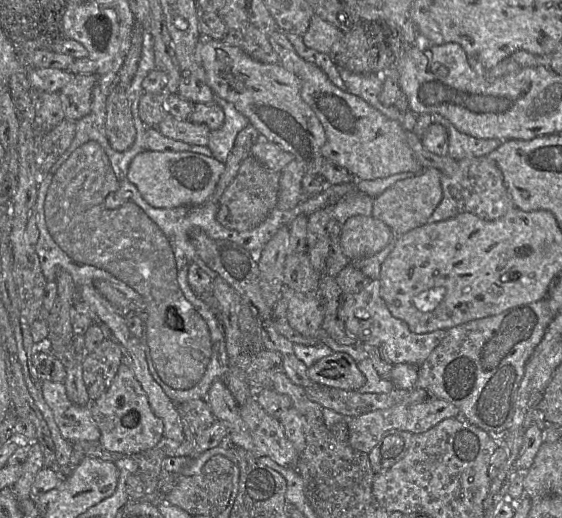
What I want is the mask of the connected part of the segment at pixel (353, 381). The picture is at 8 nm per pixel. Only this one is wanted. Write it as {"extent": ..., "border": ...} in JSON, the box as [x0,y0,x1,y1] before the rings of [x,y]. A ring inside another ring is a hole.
{"extent":[307,352,366,391],"border":[[[333,352],[307,368],[308,377],[315,383],[347,391],[357,391],[366,378],[354,359],[343,352]]]}

